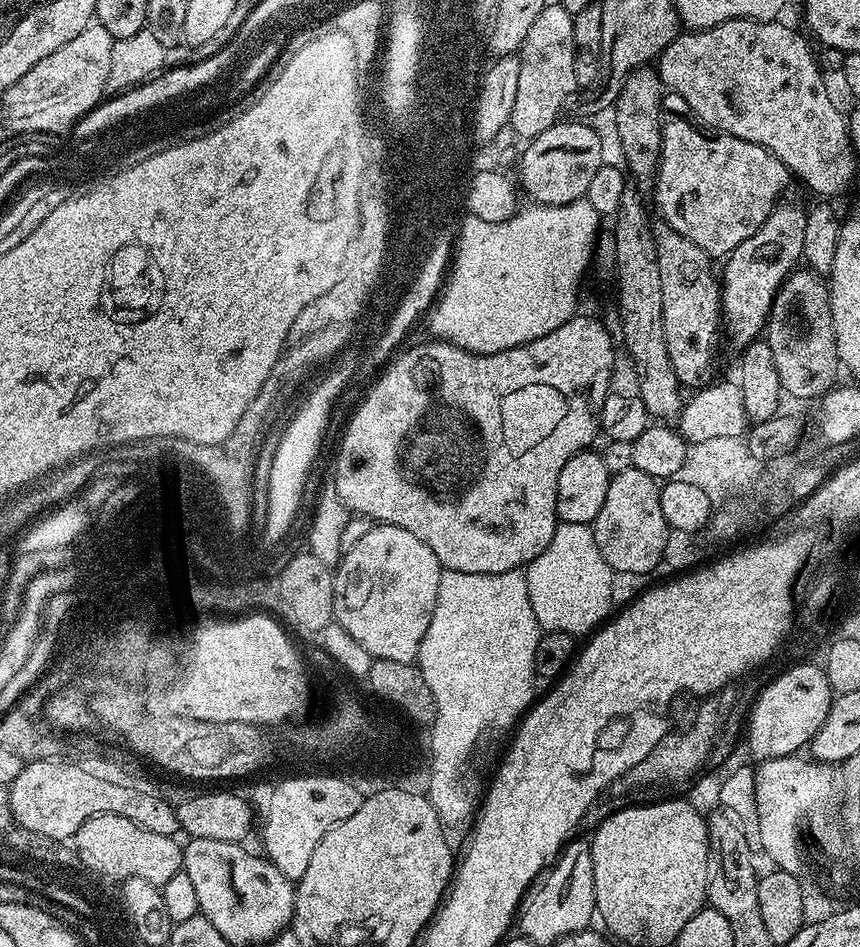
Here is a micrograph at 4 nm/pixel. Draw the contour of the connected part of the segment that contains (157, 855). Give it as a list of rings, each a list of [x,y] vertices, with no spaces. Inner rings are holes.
[[[102,814],[82,822],[74,837],[75,847],[84,852],[89,864],[101,869],[101,871],[112,872],[114,876],[125,876],[130,878],[146,878],[146,882],[154,885],[165,884],[174,878],[174,874],[182,871],[184,866],[184,854],[179,839],[166,834],[154,834],[154,830],[146,830],[138,826],[138,822],[130,822],[130,818],[122,818],[118,814]]]

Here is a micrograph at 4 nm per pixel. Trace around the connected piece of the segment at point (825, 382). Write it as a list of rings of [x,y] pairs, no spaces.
[[[793,270],[778,290],[766,325],[766,339],[770,350],[774,350],[781,389],[796,400],[816,402],[824,393],[832,391],[842,365],[832,325],[829,285],[811,270],[800,271]]]

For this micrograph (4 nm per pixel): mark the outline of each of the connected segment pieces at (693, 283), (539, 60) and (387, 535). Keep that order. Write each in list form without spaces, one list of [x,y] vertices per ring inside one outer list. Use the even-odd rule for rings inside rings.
[[[660,226],[655,229],[657,264],[661,274],[662,326],[665,327],[665,342],[674,374],[685,389],[699,390],[711,383],[716,372],[716,347],[722,340],[722,313],[720,310],[720,280],[712,273],[713,261],[690,238],[682,238],[672,228]]]
[[[559,2],[545,3],[542,14],[534,18],[534,26],[526,33],[519,50],[521,70],[518,77],[518,94],[515,95],[514,110],[510,121],[510,128],[524,140],[532,139],[542,132],[550,130],[561,119],[560,111],[568,104],[568,99],[578,92],[578,85],[574,78],[574,22],[573,13],[567,12]]]
[[[377,523],[372,526],[369,532],[364,532],[356,541],[341,555],[339,564],[335,565],[335,580],[333,582],[333,614],[335,623],[342,626],[342,630],[346,630],[346,634],[350,634],[350,638],[354,638],[354,642],[359,642],[362,648],[369,652],[372,657],[378,660],[389,660],[390,662],[406,662],[413,663],[420,649],[422,638],[426,634],[426,630],[430,626],[430,618],[434,614],[434,606],[438,602],[438,586],[440,585],[440,573],[442,571],[438,558],[434,554],[434,550],[430,550],[430,546],[426,546],[426,542],[422,542],[422,538],[414,538],[414,534],[410,534],[410,530],[402,530],[402,526],[394,526],[393,524]]]

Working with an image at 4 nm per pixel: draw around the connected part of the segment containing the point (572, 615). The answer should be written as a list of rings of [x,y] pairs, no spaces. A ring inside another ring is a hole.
[[[557,523],[550,546],[528,563],[526,575],[530,606],[544,632],[565,632],[584,638],[601,627],[613,611],[614,573],[602,558],[602,550],[598,550],[598,542],[594,542],[587,524]]]

